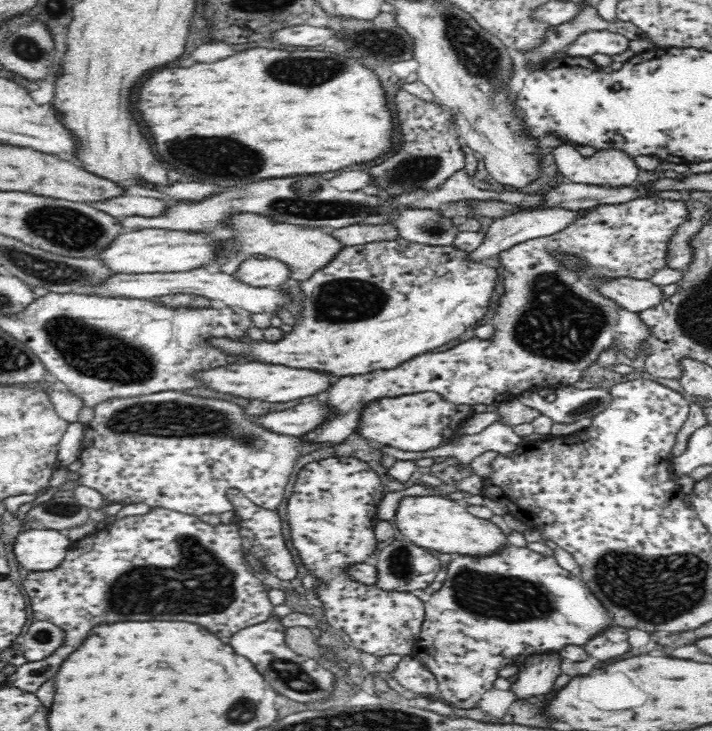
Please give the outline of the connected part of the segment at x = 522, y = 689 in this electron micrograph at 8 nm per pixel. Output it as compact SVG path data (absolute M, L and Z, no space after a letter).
M540 652L537 656L528 657L525 664L520 666L518 679L510 690L520 700L528 696L548 694L554 686L556 676L562 672L561 659L559 653L556 652Z

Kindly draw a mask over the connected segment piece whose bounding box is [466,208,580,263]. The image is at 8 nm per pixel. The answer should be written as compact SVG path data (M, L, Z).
M562 208L534 209L533 211L532 209L517 210L513 215L494 220L487 233L484 234L482 244L476 250L466 252L466 261L482 263L483 260L489 259L491 256L506 250L506 248L512 248L514 244L556 234L566 224L570 224L572 220L576 220L578 216L580 216L580 211L570 211Z

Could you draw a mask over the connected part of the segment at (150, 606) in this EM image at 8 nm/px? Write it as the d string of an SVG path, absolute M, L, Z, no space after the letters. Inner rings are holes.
M150 507L150 510L144 515L123 516L113 521L112 524L108 525L102 531L94 531L91 536L84 536L82 540L72 541L69 551L66 553L62 564L58 568L23 573L22 582L26 594L30 596L30 606L32 606L33 615L38 620L46 621L60 627L64 631L64 640L62 640L62 644L48 658L36 662L26 661L24 664L18 666L18 670L14 674L6 677L5 682L8 684L13 684L16 688L21 688L21 690L25 690L26 692L36 693L46 680L54 678L54 674L58 672L58 666L66 660L66 656L70 652L74 652L82 644L82 640L88 636L88 632L92 630L92 626L96 626L100 622L118 622L118 620L182 620L182 622L200 624L200 626L208 628L210 632L214 632L218 638L224 638L224 636L236 634L242 628L260 624L260 622L273 614L274 605L268 599L268 591L266 591L264 583L262 583L262 580L254 577L254 573L248 572L247 561L244 559L245 551L240 537L240 524L237 523L235 517L226 517L218 526L212 526L202 521L199 516L190 513L176 512L169 508Z

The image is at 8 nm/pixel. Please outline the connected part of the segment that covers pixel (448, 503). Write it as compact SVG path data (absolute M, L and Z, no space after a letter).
M402 496L394 514L394 522L404 538L418 546L444 554L488 556L509 544L506 535L496 524L473 516L466 511L466 507L467 504L449 497Z

